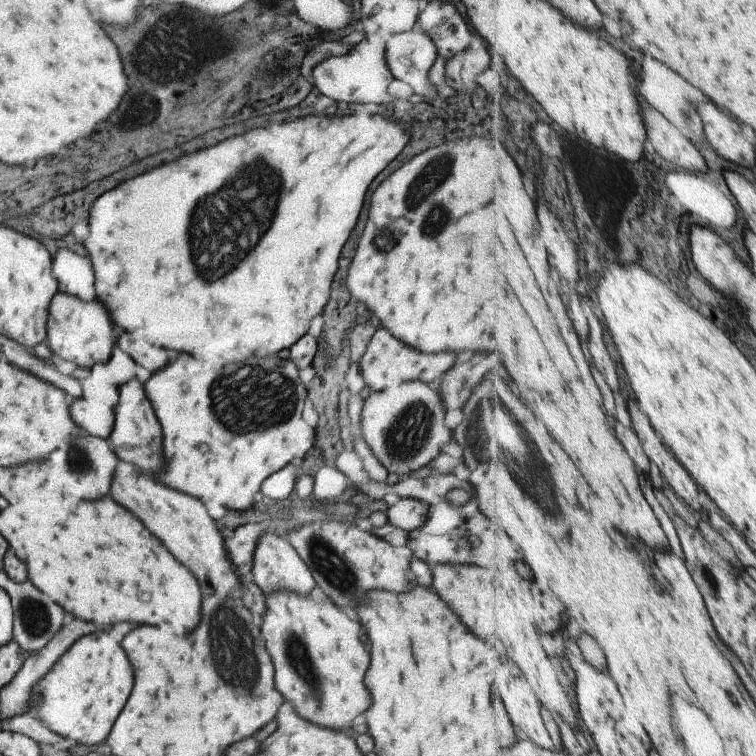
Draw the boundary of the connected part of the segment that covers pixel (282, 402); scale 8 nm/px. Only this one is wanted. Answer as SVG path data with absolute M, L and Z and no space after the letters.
M182 354L146 382L146 396L152 400L162 426L166 462L164 472L152 474L152 478L190 496L210 498L230 510L250 510L260 498L260 482L282 470L294 458L302 459L312 450L316 438L315 428L302 416L307 388L300 380L299 368L290 358L282 359L278 354L250 358L244 364L232 364L220 370Z

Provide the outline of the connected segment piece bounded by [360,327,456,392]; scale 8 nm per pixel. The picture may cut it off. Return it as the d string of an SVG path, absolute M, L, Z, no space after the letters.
M382 327L378 329L372 340L368 343L368 348L361 357L360 368L362 368L362 376L364 377L365 386L368 386L373 392L386 390L390 386L408 382L408 380L422 380L428 384L436 384L444 378L444 372L454 364L456 356L454 354L436 354L436 356L428 356L428 354L420 354L408 346L404 346L402 342L398 342L394 338L394 334L390 334L388 329Z

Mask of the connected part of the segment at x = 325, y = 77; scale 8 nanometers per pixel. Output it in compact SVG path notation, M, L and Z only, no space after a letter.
M350 54L350 56L330 57L318 63L311 72L309 79L323 94L323 99L338 102L368 102L368 104L388 104L392 96L388 95L388 84L394 80L384 56L368 56L368 54Z

